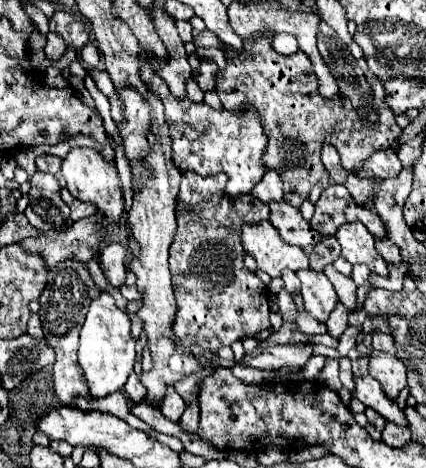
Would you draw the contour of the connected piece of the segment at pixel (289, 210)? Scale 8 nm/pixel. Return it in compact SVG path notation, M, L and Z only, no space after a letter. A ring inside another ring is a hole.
M286 201L270 203L270 221L280 231L284 241L294 243L302 249L306 249L308 245L318 245L326 237L320 231L312 229L312 225L302 217L302 213Z

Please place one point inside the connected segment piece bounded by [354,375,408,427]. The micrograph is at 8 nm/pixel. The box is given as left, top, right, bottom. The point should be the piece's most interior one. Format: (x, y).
(368, 390)

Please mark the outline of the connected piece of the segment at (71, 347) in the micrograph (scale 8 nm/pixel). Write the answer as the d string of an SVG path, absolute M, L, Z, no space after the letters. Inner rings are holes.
M58 263L48 271L48 283L40 295L40 319L42 331L50 347L56 353L54 361L54 393L62 405L74 405L78 397L94 399L88 391L88 383L78 365L78 337L88 311L88 303L100 293L98 285L90 277L86 267L72 267L72 263Z

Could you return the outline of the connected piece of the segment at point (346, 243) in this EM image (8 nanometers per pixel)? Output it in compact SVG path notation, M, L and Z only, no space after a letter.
M360 221L340 227L340 231L336 231L336 239L342 247L342 257L346 261L350 261L352 265L364 263L376 275L388 275L388 265L382 261L374 247L374 235Z

